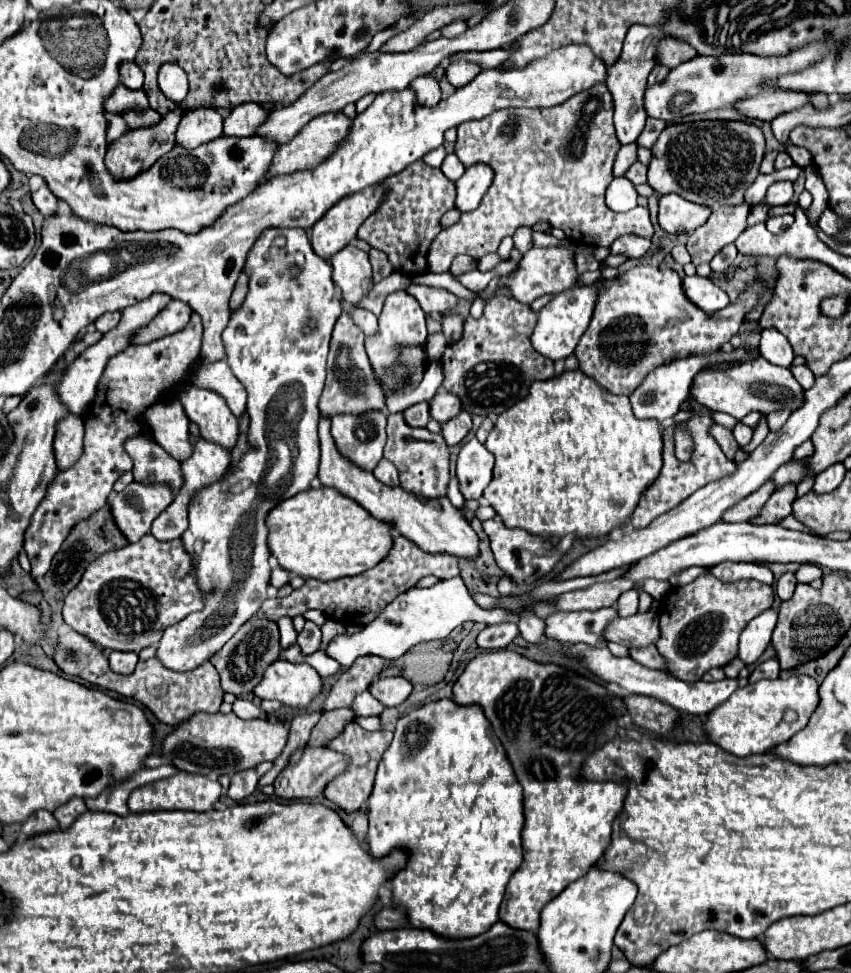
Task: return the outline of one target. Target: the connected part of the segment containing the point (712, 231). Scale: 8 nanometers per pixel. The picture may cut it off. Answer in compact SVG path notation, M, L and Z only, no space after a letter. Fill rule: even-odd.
M748 204L714 208L706 224L688 234L686 248L692 256L692 264L698 266L702 262L710 262L718 248L734 242L738 234L744 232L748 226L746 224L748 212L750 212Z

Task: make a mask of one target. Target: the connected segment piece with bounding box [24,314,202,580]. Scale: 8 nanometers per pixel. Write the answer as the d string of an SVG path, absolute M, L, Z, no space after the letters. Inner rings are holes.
M192 314L190 324L174 334L158 338L148 344L130 346L118 356L110 360L102 380L98 382L98 396L94 398L94 408L90 408L88 422L86 422L86 436L84 436L84 452L80 460L70 470L60 470L50 484L44 500L36 508L30 526L26 530L24 550L30 558L32 570L30 576L36 580L50 570L50 562L58 548L62 546L64 538L68 536L70 528L96 512L106 504L108 494L116 482L116 478L132 468L130 456L124 452L122 444L128 436L140 434L148 430L144 424L144 410L158 400L170 396L170 388L174 382L182 380L184 372L198 360L202 344L202 322L198 314Z

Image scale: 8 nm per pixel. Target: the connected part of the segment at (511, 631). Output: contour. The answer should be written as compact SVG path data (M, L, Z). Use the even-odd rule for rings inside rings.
M516 624L488 625L478 634L478 646L482 650L498 650L506 648L518 636Z

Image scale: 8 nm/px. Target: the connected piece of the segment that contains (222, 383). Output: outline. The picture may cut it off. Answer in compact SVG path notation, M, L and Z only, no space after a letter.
M226 362L200 366L194 374L192 384L220 394L228 402L230 410L236 410L236 418L246 410L246 390L238 382L238 378L230 372L230 366Z

